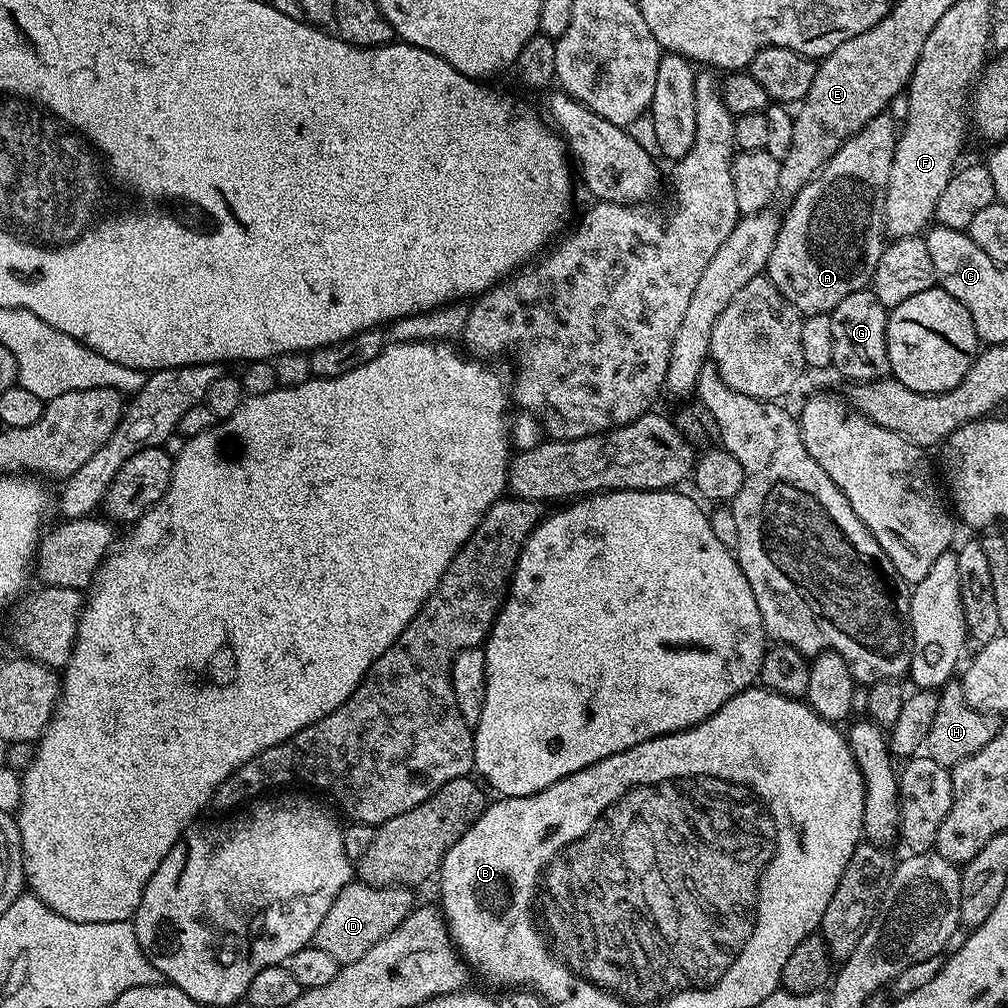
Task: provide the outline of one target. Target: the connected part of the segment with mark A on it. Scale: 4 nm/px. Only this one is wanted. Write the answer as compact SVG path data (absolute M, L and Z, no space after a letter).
M881 114L865 128L849 136L848 141L824 163L797 196L791 197L788 213L783 213L780 232L768 259L768 281L804 316L830 314L846 294L863 292L871 285L878 258L884 253L886 233L883 208L886 202L887 176L890 174L898 135L898 124Z

